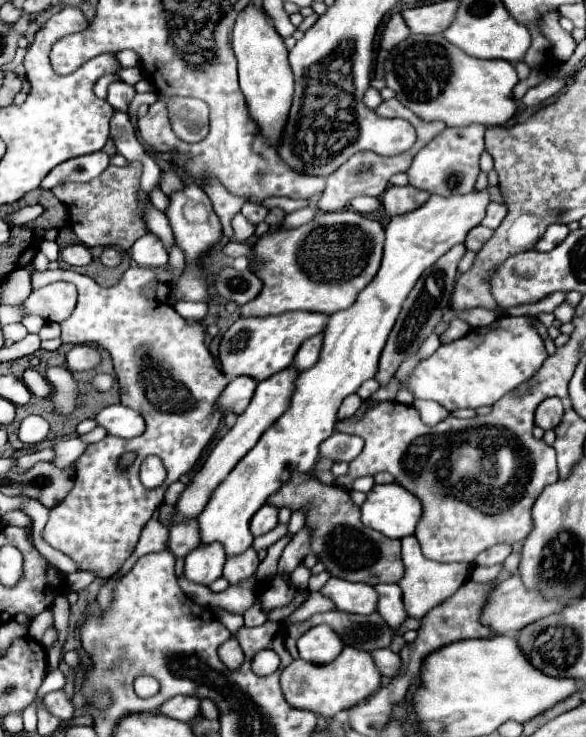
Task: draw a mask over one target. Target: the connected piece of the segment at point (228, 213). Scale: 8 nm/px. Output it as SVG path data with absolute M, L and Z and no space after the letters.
M215 177L201 179L201 183L203 183L203 191L207 193L207 197L209 197L211 203L213 203L215 213L217 213L219 219L221 219L223 235L231 241L231 239L233 239L231 219L241 211L241 207L243 207L245 201L243 201L241 197L235 197L235 195L227 193L227 189L223 189L223 185L221 185Z

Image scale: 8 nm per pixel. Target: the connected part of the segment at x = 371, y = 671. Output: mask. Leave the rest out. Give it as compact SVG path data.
M345 647L341 655L327 665L313 665L313 663L295 659L281 673L281 689L283 689L285 701L295 709L305 709L325 719L335 717L339 711L351 709L363 699L367 699L369 695L377 691L379 683L381 683L381 675L373 665L371 655L351 647Z

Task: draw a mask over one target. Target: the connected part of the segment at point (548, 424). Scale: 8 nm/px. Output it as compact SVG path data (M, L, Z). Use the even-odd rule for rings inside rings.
M557 397L545 399L535 411L535 427L541 427L543 431L555 429L561 423L563 411L565 411L565 405L561 399L557 399Z

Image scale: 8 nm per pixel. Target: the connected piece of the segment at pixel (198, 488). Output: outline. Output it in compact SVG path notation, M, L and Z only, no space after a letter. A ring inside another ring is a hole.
M289 367L289 369L283 369L283 371L275 373L273 377L265 379L265 381L259 381L251 405L245 409L243 415L239 415L237 423L217 441L217 445L213 447L213 451L211 451L209 459L205 461L205 465L195 473L195 477L189 483L189 487L181 493L179 503L175 507L177 511L175 511L173 519L171 519L171 523L183 521L183 519L191 519L191 517L195 517L195 515L199 515L203 511L203 507L207 505L213 489L229 475L229 471L233 469L233 465L239 459L243 459L251 447L255 447L255 443L265 433L265 429L289 407L289 399L291 399L291 393L293 393L293 381L295 381L295 377L297 377L297 371L293 367Z

